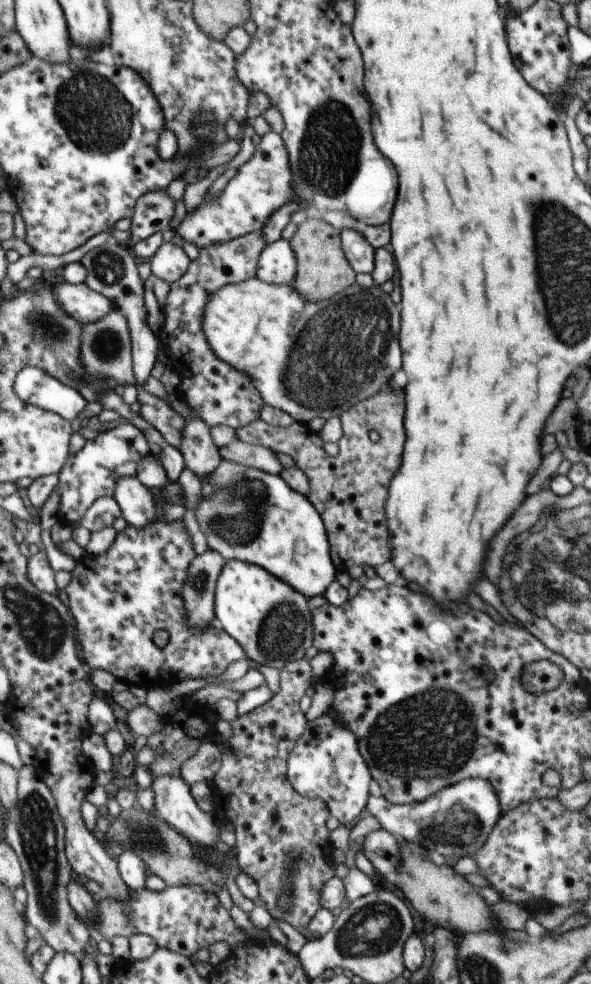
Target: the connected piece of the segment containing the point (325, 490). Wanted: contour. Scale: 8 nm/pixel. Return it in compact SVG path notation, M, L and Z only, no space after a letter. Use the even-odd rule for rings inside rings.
M395 387L384 388L376 396L355 403L348 411L340 416L343 435L339 441L340 452L332 457L324 451L323 441L318 432L314 432L305 423L295 421L291 426L279 427L276 424L263 422L257 419L237 432L237 439L252 445L261 445L275 453L290 456L297 468L300 468L309 480L307 499L320 513L325 524L328 540L331 546L331 557L336 573L347 572L350 566L365 566L375 569L387 560L391 560L389 547L389 532L385 517L385 502L388 485L396 472L400 469L403 460L403 447L406 441L404 431L404 392ZM378 430L380 440L374 444L369 440L369 432Z

